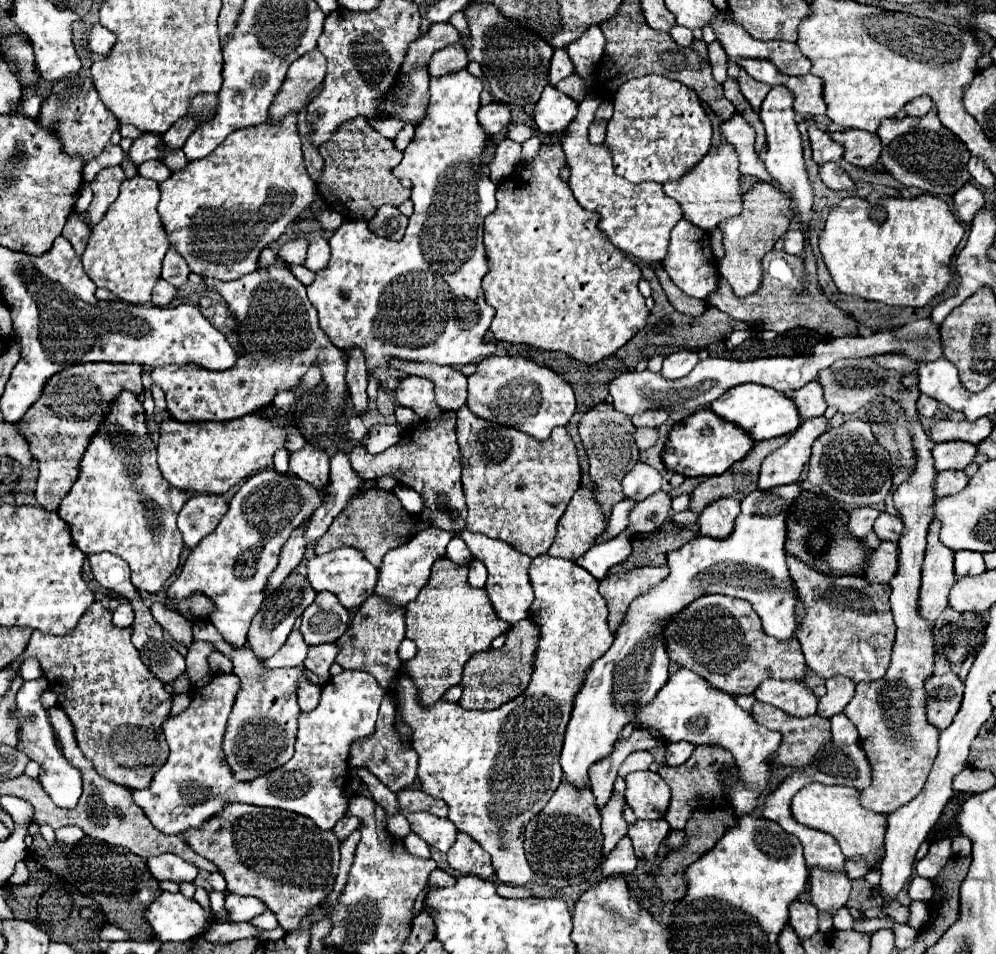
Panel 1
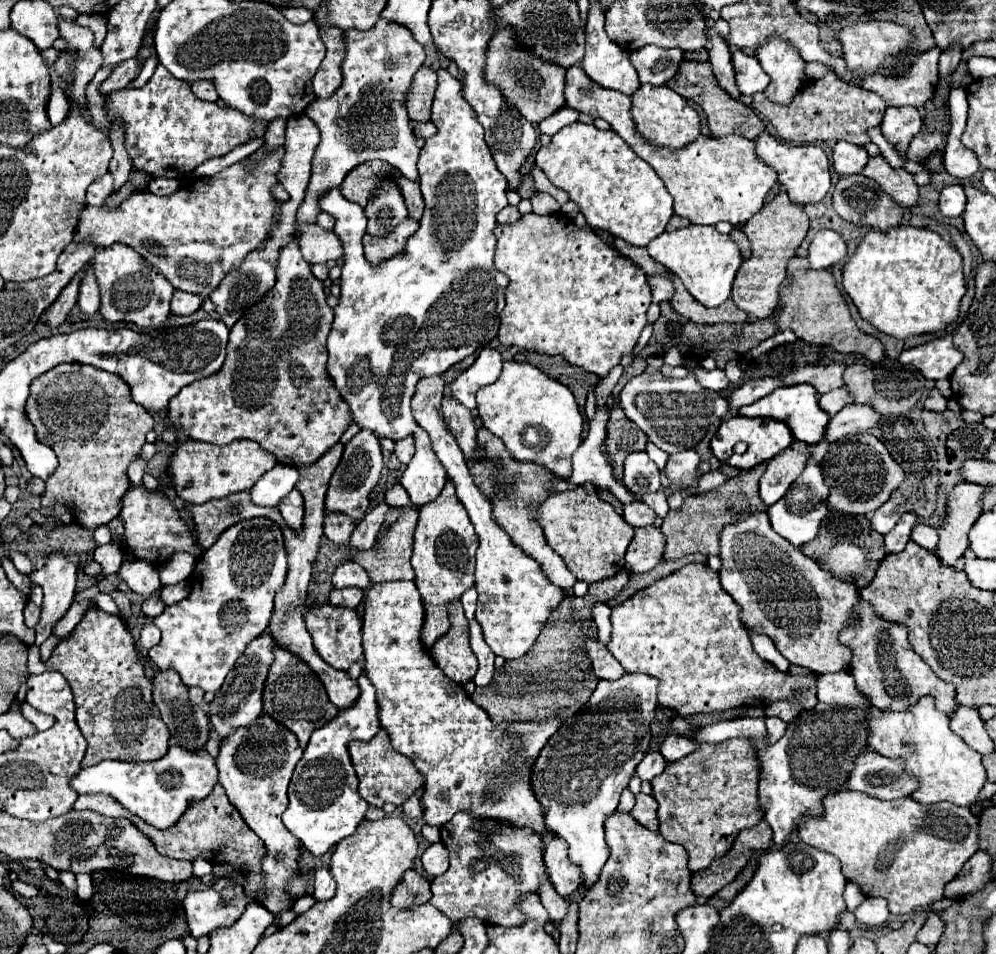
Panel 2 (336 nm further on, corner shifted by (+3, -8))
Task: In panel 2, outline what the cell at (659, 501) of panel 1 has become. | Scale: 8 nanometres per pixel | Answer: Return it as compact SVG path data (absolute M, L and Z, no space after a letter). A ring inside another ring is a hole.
M714 470L714 472L708 472L708 474L702 474L700 478L698 478L698 484L694 486L694 492L698 494L704 494L704 492L710 492L710 490L714 490L714 488L718 488L720 484L724 484L726 482L726 476L720 472L720 470Z

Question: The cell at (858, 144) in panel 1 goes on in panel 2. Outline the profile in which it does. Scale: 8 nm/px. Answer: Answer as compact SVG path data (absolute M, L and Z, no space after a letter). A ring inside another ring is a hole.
M872 156L862 172L864 176L878 182L880 190L892 196L902 206L914 206L918 202L918 186L912 180L912 174L902 168L892 168L882 156Z

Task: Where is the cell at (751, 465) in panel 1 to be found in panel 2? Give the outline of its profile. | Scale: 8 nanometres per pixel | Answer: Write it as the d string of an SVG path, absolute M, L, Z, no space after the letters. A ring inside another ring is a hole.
M762 462L762 464L754 466L752 470L740 472L738 476L730 478L716 490L710 490L710 492L698 494L698 496L688 496L680 510L670 510L670 514L664 518L664 524L660 528L662 534L666 536L664 558L682 558L684 554L694 554L694 552L700 552L704 556L718 554L718 550L720 550L718 534L720 534L722 526L740 522L754 510L766 510L766 506L762 504L762 500L758 496L758 480L764 474L764 470L766 470L766 464Z

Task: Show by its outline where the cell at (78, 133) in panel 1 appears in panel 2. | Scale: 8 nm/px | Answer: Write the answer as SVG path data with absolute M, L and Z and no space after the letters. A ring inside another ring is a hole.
M130 58L130 60L126 60L126 62L118 64L118 66L112 70L112 74L100 84L98 90L100 90L102 94L110 94L110 92L122 90L122 88L126 88L126 86L138 76L138 72L140 72L138 60Z

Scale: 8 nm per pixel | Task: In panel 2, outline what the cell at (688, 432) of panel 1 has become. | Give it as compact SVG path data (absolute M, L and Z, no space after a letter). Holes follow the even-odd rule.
M732 416L732 418L728 418L728 420L724 420L720 424L718 432L710 440L710 448L712 448L712 454L718 458L720 464L728 464L728 466L734 466L734 468L740 468L740 470L750 470L756 464L760 464L764 460L770 460L778 452L786 450L792 442L794 442L794 438L790 436L790 428L786 428L786 424L782 424L778 420ZM738 442L748 444L748 450L744 454L740 454L740 456L736 456L736 452L732 450L734 444L738 444Z

